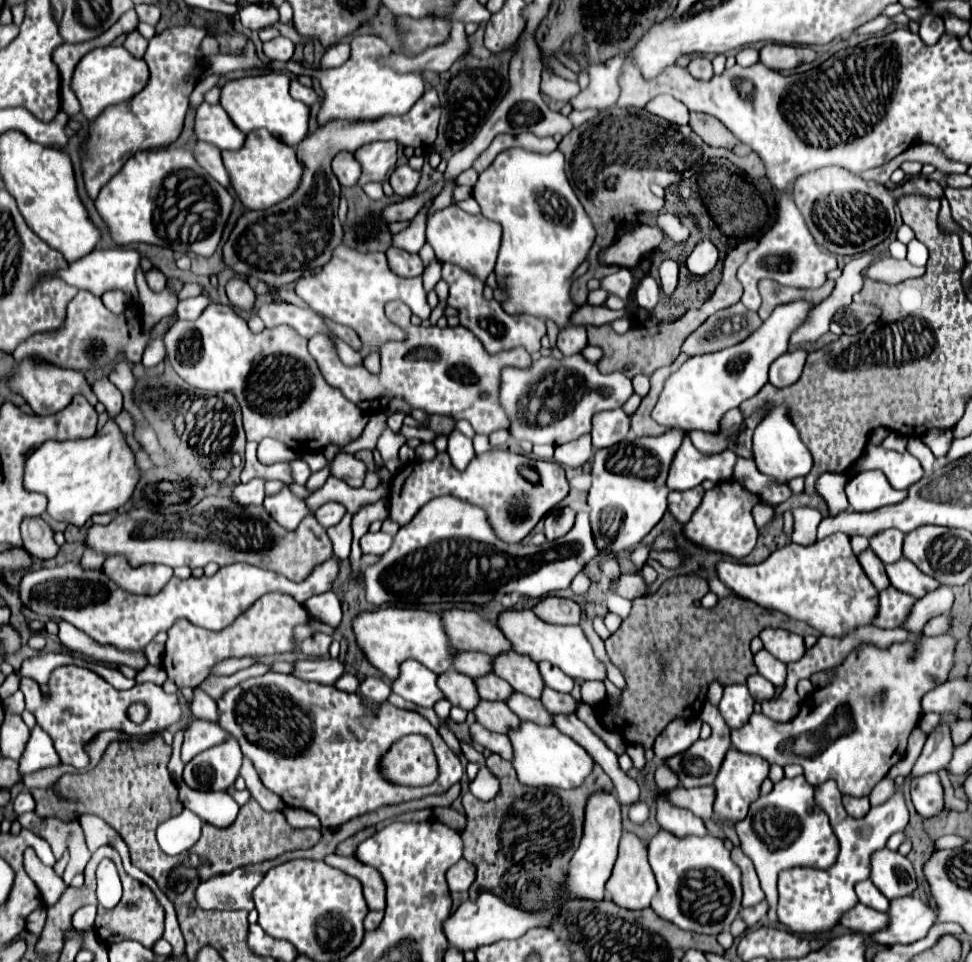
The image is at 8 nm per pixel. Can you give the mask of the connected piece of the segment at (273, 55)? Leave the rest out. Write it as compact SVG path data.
M276 37L268 43L264 43L264 55L268 59L278 59L278 61L290 61L292 59L292 53L294 53L294 43L286 37Z

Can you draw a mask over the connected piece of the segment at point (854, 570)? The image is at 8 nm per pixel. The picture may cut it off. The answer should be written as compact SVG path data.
M836 533L808 547L790 543L758 565L722 559L718 561L716 571L720 581L738 597L766 609L788 613L788 617L796 617L828 637L842 637L848 629L870 625L872 617L876 617L878 591L868 577L864 577L864 571L852 553L850 537L844 533Z

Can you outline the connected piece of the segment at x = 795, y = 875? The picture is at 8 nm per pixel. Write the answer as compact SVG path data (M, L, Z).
M828 781L816 789L816 803L830 817L830 825L840 841L840 853L832 867L812 869L812 867L792 867L778 877L778 921L796 935L820 935L832 931L842 915L856 907L858 897L854 885L870 879L870 857L886 847L886 841L892 833L904 831L908 825L908 809L904 801L902 787L882 805L872 807L870 813L862 819L854 819L846 813L842 805L842 793L834 781Z

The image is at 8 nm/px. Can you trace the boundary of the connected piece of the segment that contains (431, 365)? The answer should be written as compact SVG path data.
M400 301L388 303L386 313L392 323L406 329L408 341L380 347L380 375L370 375L364 367L346 367L326 337L312 337L312 341L308 341L310 355L318 361L324 379L332 387L340 389L344 397L356 403L364 413L384 411L394 397L402 397L414 409L424 409L430 415L436 413L452 417L454 421L466 419L480 435L490 435L496 429L510 429L510 419L500 405L500 373L504 367L528 369L532 359L528 353L524 353L524 349L510 349L508 353L488 355L480 341L476 341L474 333L468 333L468 329L462 325L446 329L436 325L414 327L410 323L410 309Z

